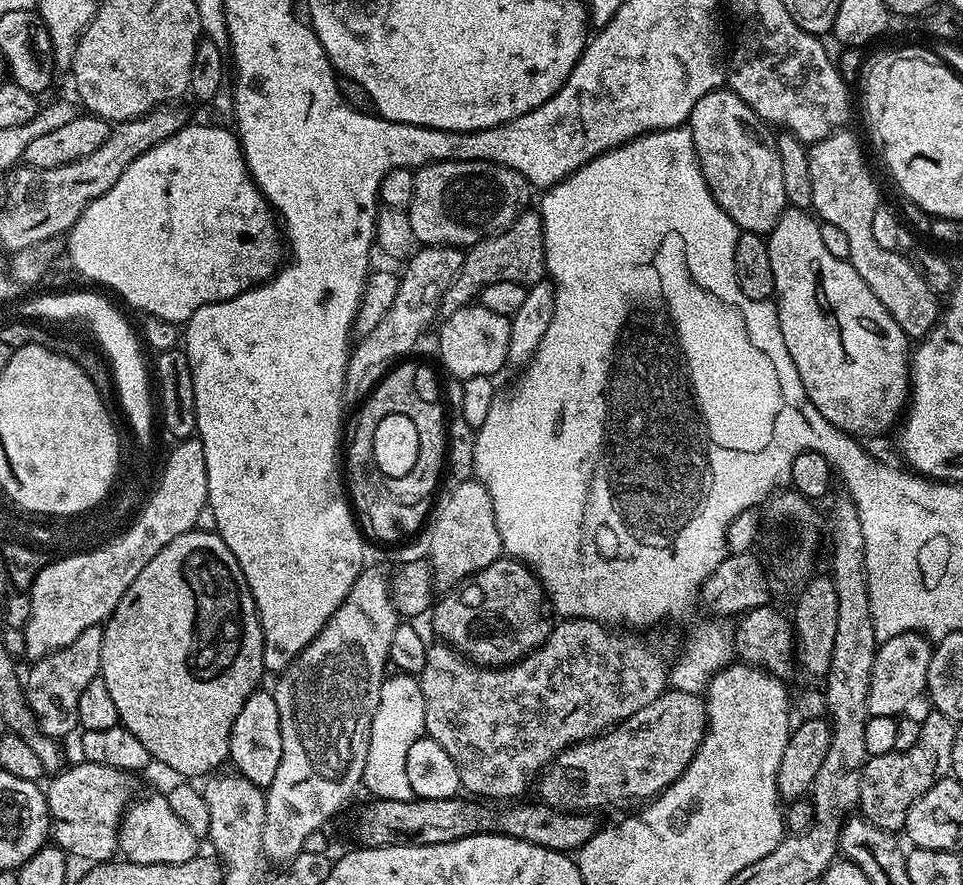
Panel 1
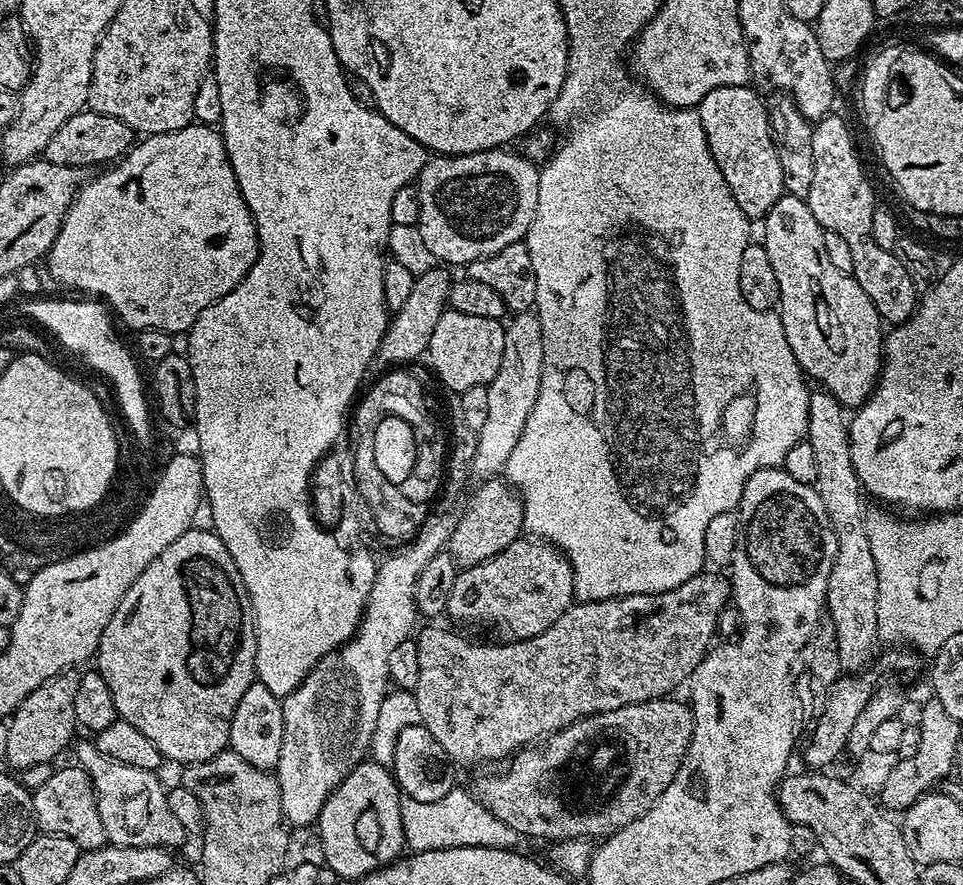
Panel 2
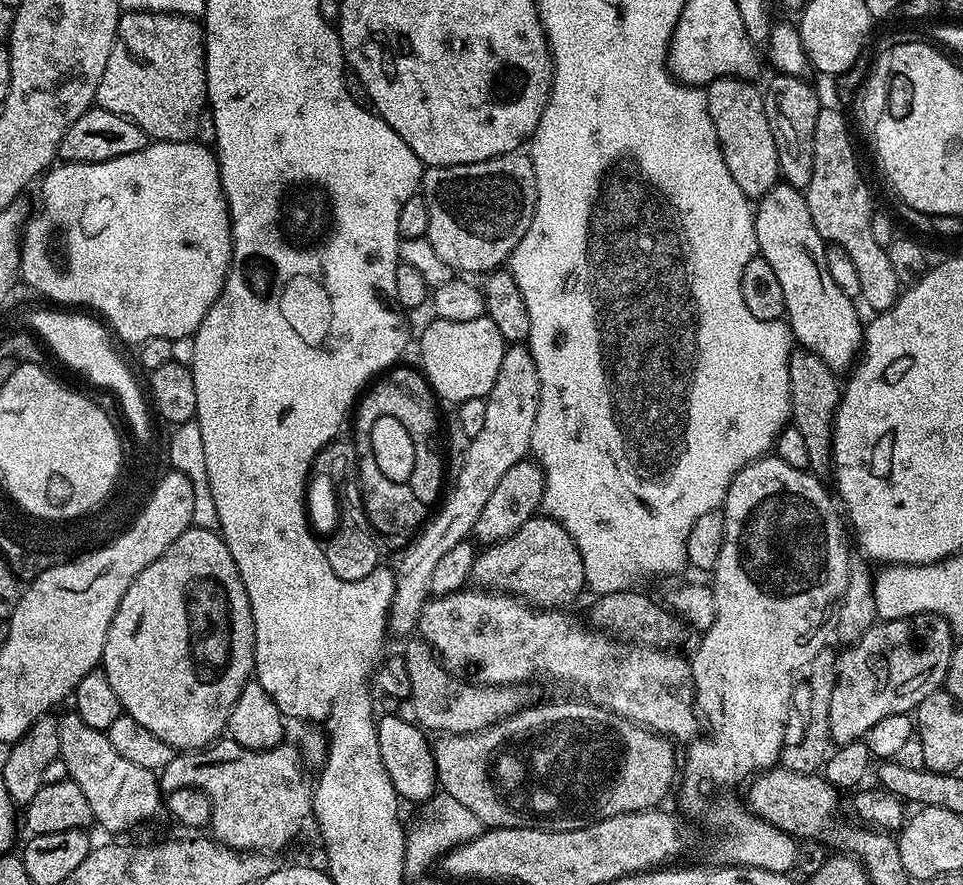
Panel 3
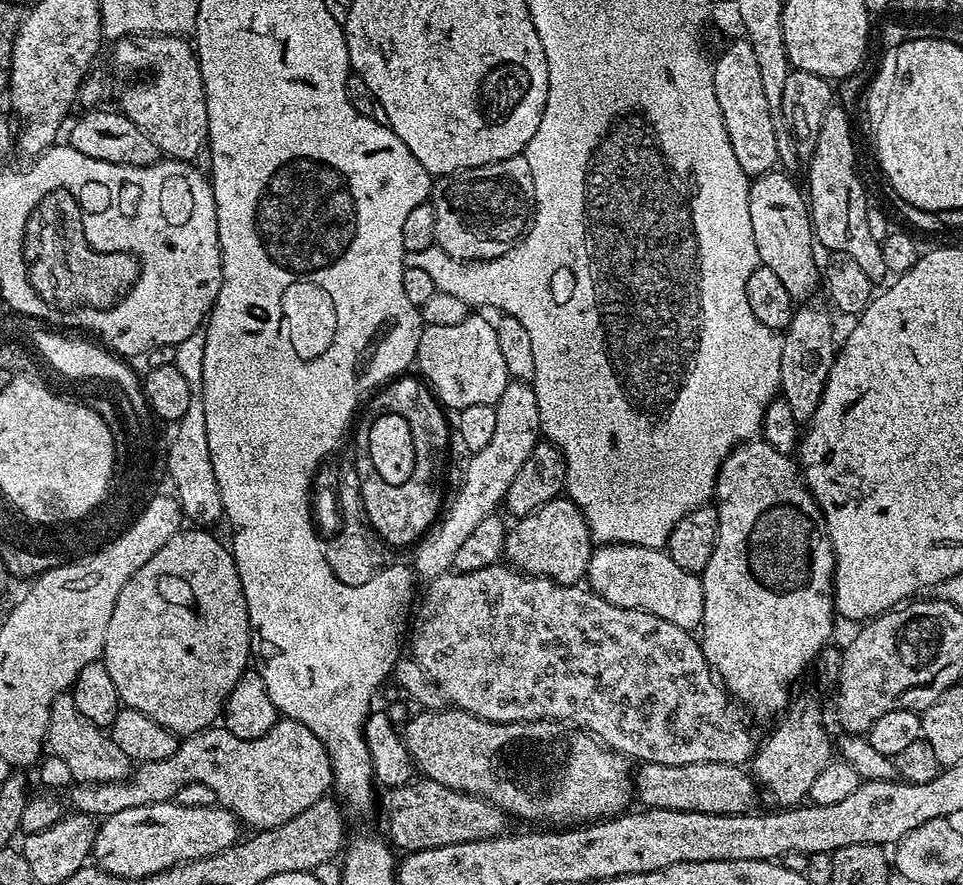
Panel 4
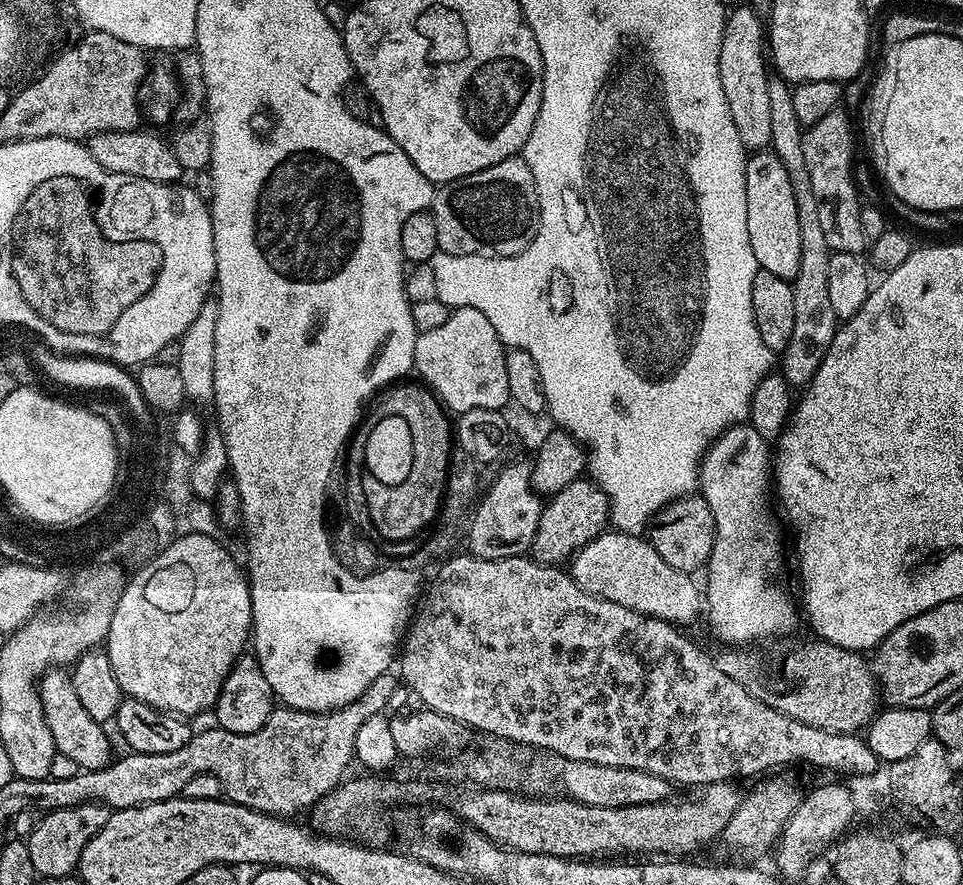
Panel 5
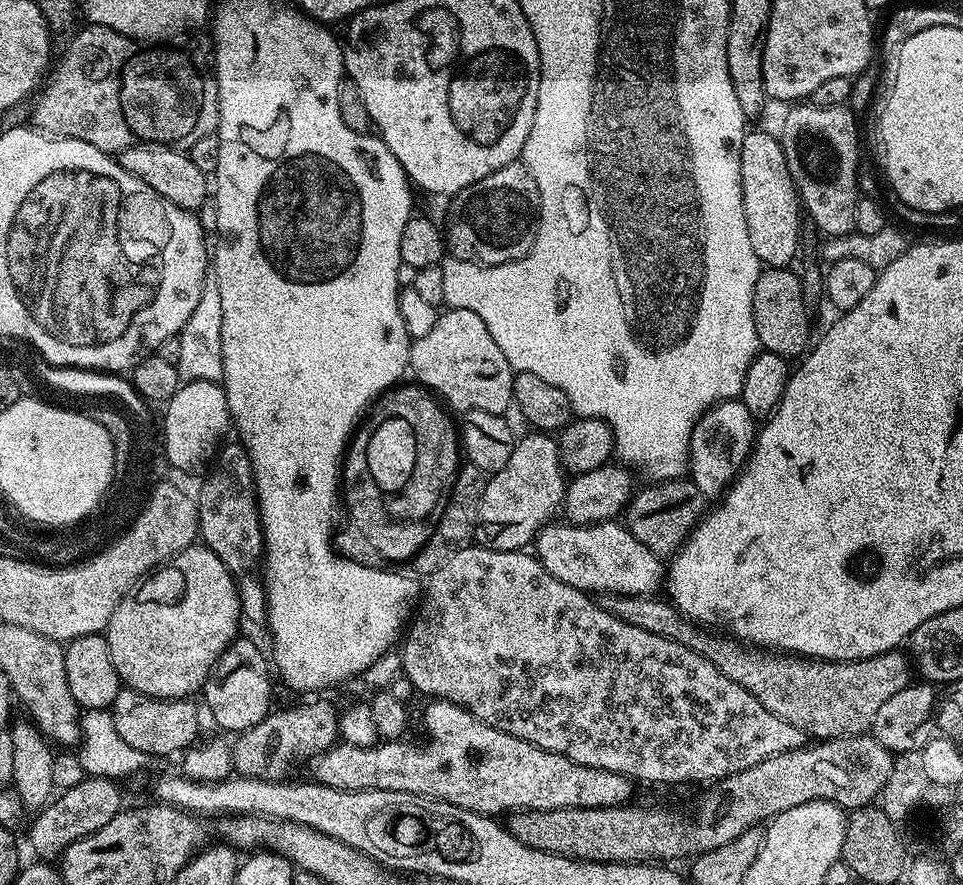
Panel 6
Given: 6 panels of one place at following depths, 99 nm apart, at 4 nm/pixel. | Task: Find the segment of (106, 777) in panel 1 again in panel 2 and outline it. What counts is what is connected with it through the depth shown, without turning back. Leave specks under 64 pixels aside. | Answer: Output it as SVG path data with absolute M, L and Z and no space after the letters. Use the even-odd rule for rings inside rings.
M57 767L50 774L50 779L32 792L32 816L36 820L36 827L41 833L49 832L74 838L81 850L102 848L108 843L108 835L98 818L96 787L83 768L71 767Z

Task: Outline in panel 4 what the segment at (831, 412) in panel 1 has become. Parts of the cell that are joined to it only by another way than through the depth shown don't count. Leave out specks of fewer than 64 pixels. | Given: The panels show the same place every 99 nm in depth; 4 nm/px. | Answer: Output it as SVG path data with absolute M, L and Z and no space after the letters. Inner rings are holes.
M784 170L763 172L755 177L748 185L748 201L750 202L750 227L754 229L754 246L758 246L760 264L774 270L778 274L782 286L786 286L786 294L792 296L793 301L804 302L815 288L818 288L818 260L812 257L814 248L814 233L812 231L812 217L808 210L805 193L791 180L789 173Z

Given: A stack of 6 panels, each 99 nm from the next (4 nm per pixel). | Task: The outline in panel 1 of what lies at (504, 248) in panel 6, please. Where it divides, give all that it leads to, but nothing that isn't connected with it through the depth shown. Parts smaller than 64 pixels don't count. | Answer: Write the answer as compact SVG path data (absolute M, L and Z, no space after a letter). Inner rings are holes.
M438 160L435 164L425 164L415 169L414 202L408 209L410 226L417 241L424 246L471 246L494 236L508 228L521 211L529 207L530 185L522 174L501 164L490 162L462 162L461 160Z

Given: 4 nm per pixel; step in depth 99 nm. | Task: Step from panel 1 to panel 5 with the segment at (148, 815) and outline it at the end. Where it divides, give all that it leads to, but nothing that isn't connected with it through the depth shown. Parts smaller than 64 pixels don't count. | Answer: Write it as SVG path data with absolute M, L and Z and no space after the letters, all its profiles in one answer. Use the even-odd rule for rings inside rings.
M49 668L38 681L42 714L46 718L46 726L50 730L50 738L54 738L54 746L58 752L66 754L66 758L74 758L82 770L104 768L114 759L112 746L104 733L105 725L99 720L90 718L78 702L78 693L74 690L71 671L64 668Z

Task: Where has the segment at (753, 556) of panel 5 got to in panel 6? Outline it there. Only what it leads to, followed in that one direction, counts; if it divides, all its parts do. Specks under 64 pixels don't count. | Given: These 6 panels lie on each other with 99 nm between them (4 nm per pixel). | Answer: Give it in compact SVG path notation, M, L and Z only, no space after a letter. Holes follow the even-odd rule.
M738 398L724 400L700 415L690 438L687 471L704 497L719 497L740 475L740 469L752 452L752 445L756 443L757 431L757 421Z

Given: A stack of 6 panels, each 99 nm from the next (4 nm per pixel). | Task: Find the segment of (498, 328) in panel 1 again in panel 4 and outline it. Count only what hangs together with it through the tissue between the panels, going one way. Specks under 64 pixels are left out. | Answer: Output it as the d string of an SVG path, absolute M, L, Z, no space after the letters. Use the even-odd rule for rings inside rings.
M469 314L465 320L454 326L424 326L420 330L420 341L414 361L415 367L420 367L419 375L423 377L429 388L435 393L437 400L448 410L459 410L466 406L495 406L498 398L502 398L502 390L510 382L506 361L502 359L498 347L498 334L495 323L484 316Z

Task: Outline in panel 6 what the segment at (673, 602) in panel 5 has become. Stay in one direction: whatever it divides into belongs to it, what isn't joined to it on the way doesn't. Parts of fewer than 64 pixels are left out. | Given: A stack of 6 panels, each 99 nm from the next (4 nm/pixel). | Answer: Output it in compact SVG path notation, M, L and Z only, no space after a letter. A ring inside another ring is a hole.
M603 520L600 524L573 526L549 522L536 534L534 555L558 582L589 594L652 596L666 578L661 557L642 546L623 523Z

